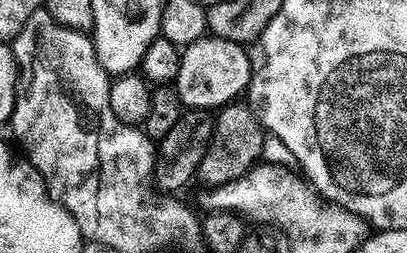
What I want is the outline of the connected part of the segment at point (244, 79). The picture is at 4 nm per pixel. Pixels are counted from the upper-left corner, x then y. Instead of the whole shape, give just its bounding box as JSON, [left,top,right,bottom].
[175,35,250,109]

